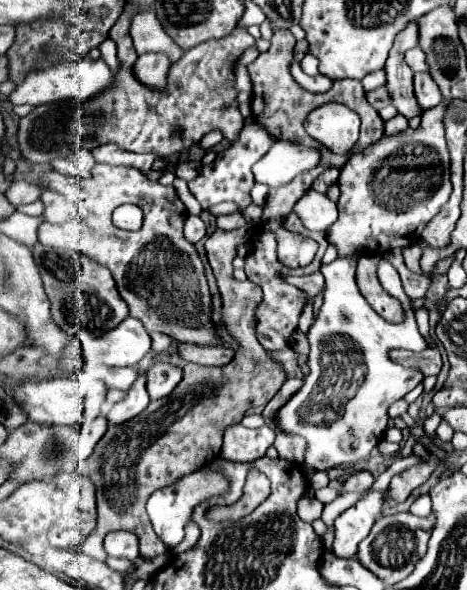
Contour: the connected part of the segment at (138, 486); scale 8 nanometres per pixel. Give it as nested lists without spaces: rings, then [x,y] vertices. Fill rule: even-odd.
[[[241,227],[235,231],[215,229],[205,241],[207,259],[217,277],[217,285],[223,297],[223,319],[229,333],[237,339],[239,351],[233,361],[223,367],[199,367],[187,363],[183,367],[183,379],[163,399],[151,401],[141,417],[129,421],[129,425],[109,427],[105,437],[99,441],[93,457],[81,463],[83,473],[93,481],[97,489],[97,511],[99,521],[95,531],[85,539],[83,553],[105,561],[103,537],[115,529],[127,529],[137,533],[141,543],[141,557],[151,559],[157,553],[165,555],[169,549],[157,537],[145,511],[149,495],[177,477],[199,471],[207,463],[215,461],[221,451],[223,433],[229,425],[241,423],[245,413],[255,407],[265,407],[281,383],[285,371],[269,351],[261,349],[253,333],[253,309],[261,301],[261,289],[251,281],[237,281],[233,277],[231,261],[237,255],[237,247],[249,241],[249,229]]]

